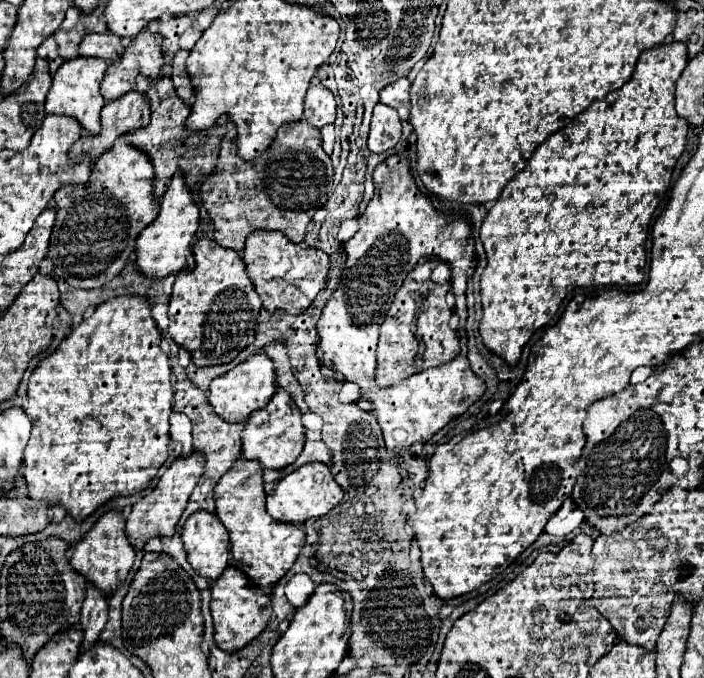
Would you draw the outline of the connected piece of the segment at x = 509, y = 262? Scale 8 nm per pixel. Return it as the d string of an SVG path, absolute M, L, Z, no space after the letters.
M672 43L672 45L662 45L656 49L650 49L642 53L638 59L638 65L634 69L632 79L618 91L608 93L602 101L594 101L586 111L582 111L570 125L566 125L562 131L550 135L530 157L526 163L524 171L520 171L500 193L498 201L494 207L488 211L482 227L480 227L480 239L484 243L486 255L488 255L488 265L480 277L480 297L482 297L482 321L480 321L480 337L486 349L496 353L500 359L504 359L510 367L518 365L522 347L528 343L532 333L544 325L548 325L562 301L574 291L574 289L586 289L586 287L628 287L628 285L640 285L646 275L646 237L650 229L650 221L654 217L654 211L664 203L668 191L670 191L670 181L672 181L672 171L686 147L686 135L688 135L688 123L684 119L676 117L674 109L674 87L688 63L688 53L682 43Z

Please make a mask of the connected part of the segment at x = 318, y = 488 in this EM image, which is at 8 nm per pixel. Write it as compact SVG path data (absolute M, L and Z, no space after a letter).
M308 463L276 483L276 489L266 497L266 507L276 521L298 525L312 517L324 517L330 509L334 509L342 501L342 497L344 491L334 481L330 469L324 463Z

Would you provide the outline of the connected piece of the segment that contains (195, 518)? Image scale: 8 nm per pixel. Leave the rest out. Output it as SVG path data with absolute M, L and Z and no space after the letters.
M194 513L184 523L184 549L192 569L216 581L228 567L228 533L216 513Z

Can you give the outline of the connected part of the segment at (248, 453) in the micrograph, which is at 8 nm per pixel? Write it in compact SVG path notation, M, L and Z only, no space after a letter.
M278 389L270 403L262 409L250 415L246 421L246 429L242 431L242 455L244 459L256 459L266 469L284 469L290 463L296 461L296 457L302 453L304 447L304 425L302 425L302 413L296 409L294 401L290 401L290 395L284 389Z

